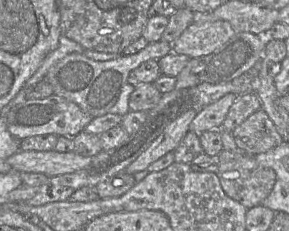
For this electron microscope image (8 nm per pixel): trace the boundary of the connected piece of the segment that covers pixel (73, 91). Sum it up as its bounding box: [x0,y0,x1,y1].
[45,40,172,119]

